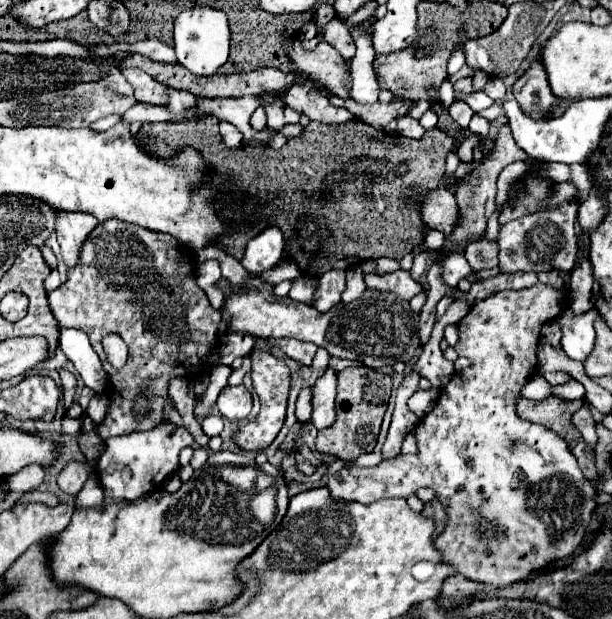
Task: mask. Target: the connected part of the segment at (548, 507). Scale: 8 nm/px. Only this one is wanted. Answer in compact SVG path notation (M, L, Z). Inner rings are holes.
M536 284L528 290L502 290L502 292L496 292L480 302L476 302L472 306L472 310L456 324L458 328L458 342L456 342L456 352L458 356L466 356L472 360L472 366L470 368L464 368L462 372L456 372L450 382L442 388L438 400L436 400L436 406L430 414L426 414L418 426L414 428L414 436L416 436L416 444L418 444L418 454L408 454L408 456L398 456L394 460L382 460L378 466L374 468L360 468L360 466L350 466L350 468L342 468L338 474L334 474L328 482L328 488L330 488L330 494L338 500L352 500L352 502L360 502L360 504L368 504L368 502L376 502L376 500L384 500L384 498L408 498L410 494L414 494L418 488L422 486L428 486L436 492L436 498L442 500L442 506L446 508L446 514L448 514L448 526L444 528L444 532L438 536L436 540L436 548L442 552L444 560L456 568L456 572L468 576L468 578L474 578L482 584L492 584L492 586L508 586L508 584L514 584L514 582L522 582L526 580L532 572L536 570L542 570L546 568L548 564L556 562L556 560L562 560L570 554L574 554L574 550L578 548L582 536L584 536L584 530L590 522L590 512L592 508L596 506L594 502L594 486L584 478L574 454L568 450L568 444L552 430L540 426L540 424L534 424L534 422L524 422L524 420L518 420L516 412L514 412L514 400L520 398L520 388L532 378L534 370L538 365L537 360L537 348L541 340L542 326L550 320L554 320L556 316L560 316L563 312L563 308L568 307L569 295L562 290L556 290L556 288L550 288L546 284Z

